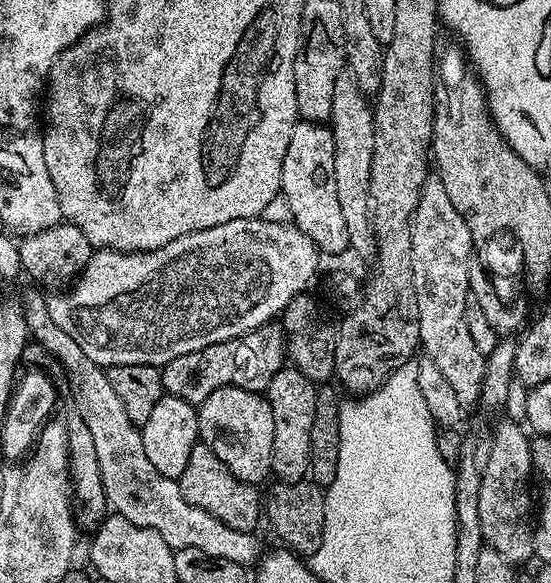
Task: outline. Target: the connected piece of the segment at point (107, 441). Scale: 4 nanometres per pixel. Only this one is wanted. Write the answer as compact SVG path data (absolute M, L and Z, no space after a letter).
M28 290L22 299L24 319L27 333L36 343L46 348L57 358L60 365L68 372L67 389L72 389L72 398L76 401L76 414L79 425L90 431L94 439L94 453L98 455L98 468L102 472L102 488L108 498L108 505L126 520L138 524L142 528L150 528L166 540L173 551L189 546L206 552L208 556L234 560L238 564L251 567L261 557L260 542L255 533L246 530L235 530L222 520L210 516L210 512L202 512L202 508L194 508L182 496L180 483L175 478L162 476L150 459L146 456L146 448L142 448L142 436L139 429L126 416L126 408L122 408L122 400L114 393L110 385L108 371L99 366L81 346L74 336L66 336L54 319L50 317L48 301L45 295L36 290Z

